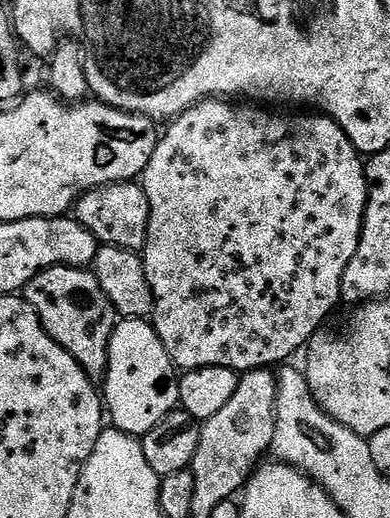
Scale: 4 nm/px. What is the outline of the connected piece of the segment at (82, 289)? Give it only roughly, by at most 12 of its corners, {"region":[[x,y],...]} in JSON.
{"region":[[54,265],[21,291],[92,381],[117,314],[90,268]]}

